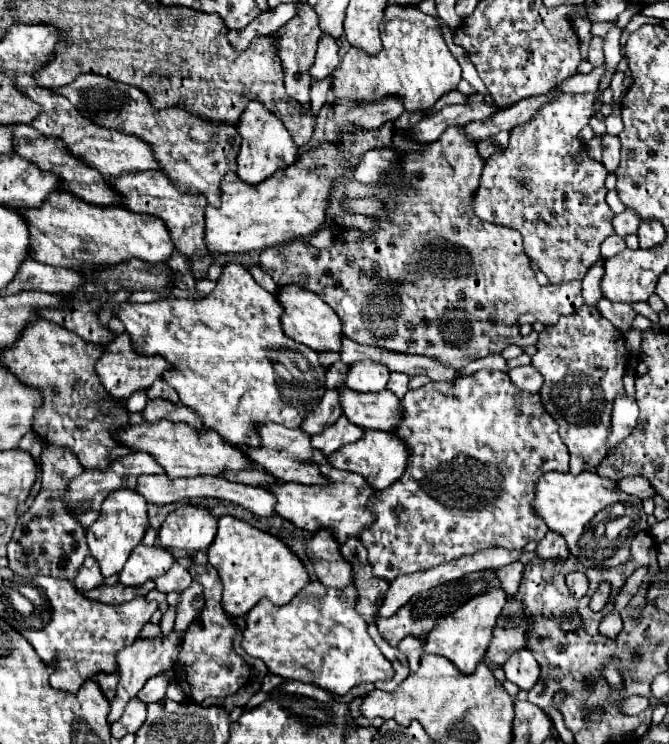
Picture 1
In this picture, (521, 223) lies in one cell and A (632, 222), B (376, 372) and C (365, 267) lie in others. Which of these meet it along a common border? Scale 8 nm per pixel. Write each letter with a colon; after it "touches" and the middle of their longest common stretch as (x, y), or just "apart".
A: touches (612, 224)
B: apart
C: touches (494, 222)

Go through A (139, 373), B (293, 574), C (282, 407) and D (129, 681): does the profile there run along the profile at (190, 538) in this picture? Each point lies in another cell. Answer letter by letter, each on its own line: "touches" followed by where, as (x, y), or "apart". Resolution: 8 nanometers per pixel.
A: apart
B: touches (214, 535)
C: apart
D: apart

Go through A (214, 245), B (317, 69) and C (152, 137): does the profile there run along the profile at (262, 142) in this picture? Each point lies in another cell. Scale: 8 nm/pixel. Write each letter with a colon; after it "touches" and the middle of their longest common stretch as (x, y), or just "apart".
A: touches (263, 179)
B: apart
C: touches (239, 146)

